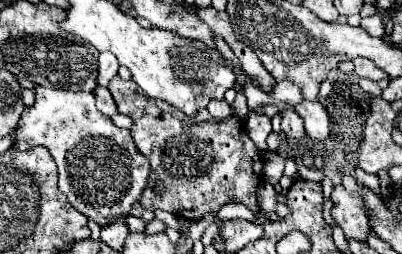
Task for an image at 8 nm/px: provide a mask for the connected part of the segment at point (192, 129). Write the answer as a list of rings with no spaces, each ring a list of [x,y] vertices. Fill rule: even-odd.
[[[119,76],[109,82],[109,92],[119,112],[133,120],[131,136],[135,146],[151,164],[151,178],[141,198],[145,210],[165,210],[185,220],[199,220],[205,214],[217,214],[229,202],[239,202],[251,212],[259,212],[255,192],[261,184],[265,162],[255,142],[247,136],[245,122],[237,116],[217,120],[207,110],[189,118],[165,101],[143,96],[133,80],[124,81]],[[157,182],[163,184],[161,194],[155,194]]]

